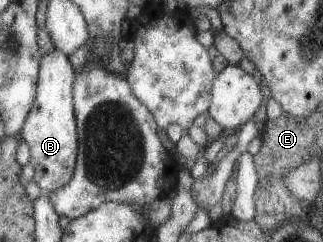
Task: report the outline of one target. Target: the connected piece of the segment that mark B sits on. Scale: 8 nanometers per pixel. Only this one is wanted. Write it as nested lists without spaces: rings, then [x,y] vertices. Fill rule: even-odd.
[[[53,45],[53,51],[43,57],[39,73],[37,100],[22,129],[22,137],[30,147],[29,163],[35,169],[35,183],[43,192],[52,193],[73,180],[79,154],[79,127],[74,103],[76,69],[70,56]]]

